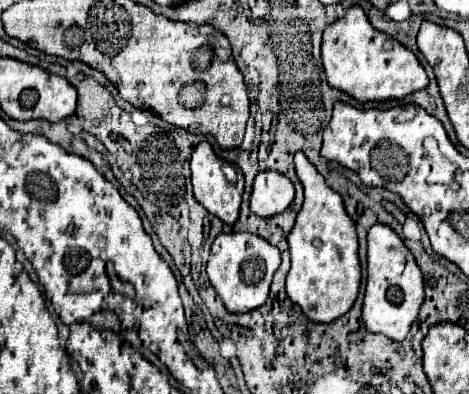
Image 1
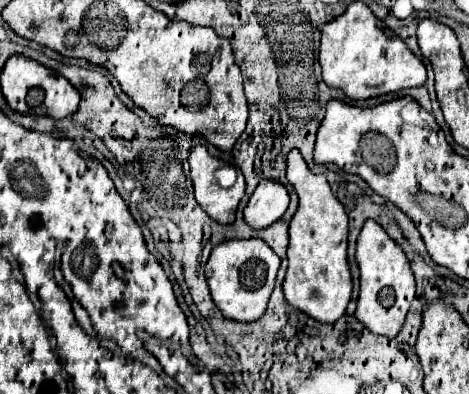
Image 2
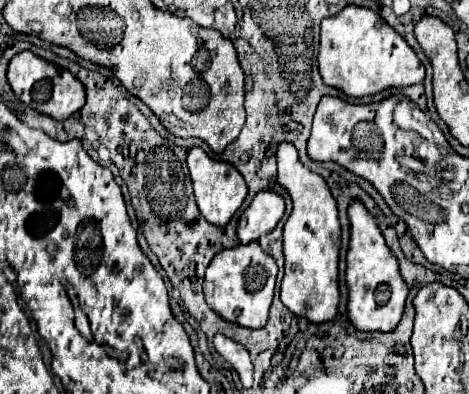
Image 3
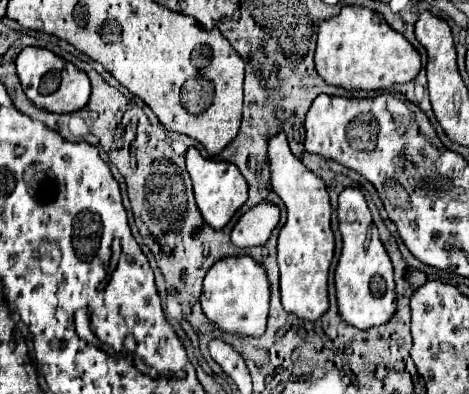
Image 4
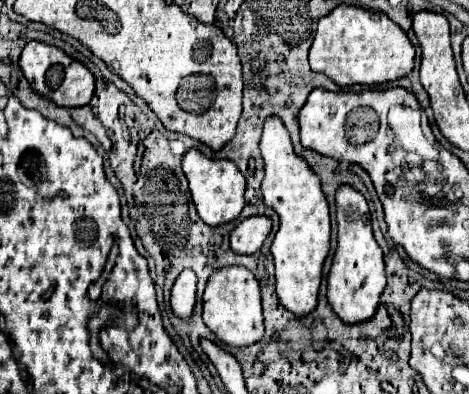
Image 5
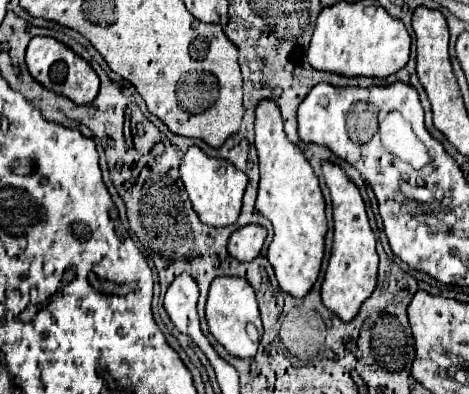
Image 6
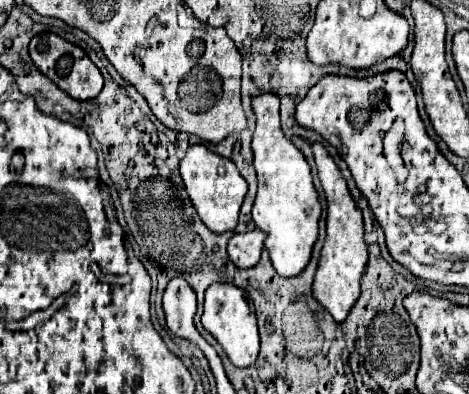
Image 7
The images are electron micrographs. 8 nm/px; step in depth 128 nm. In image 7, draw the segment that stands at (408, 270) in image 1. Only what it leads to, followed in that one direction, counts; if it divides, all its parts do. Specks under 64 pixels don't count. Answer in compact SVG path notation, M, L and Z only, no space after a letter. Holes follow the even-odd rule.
M312 142L312 152L316 160L316 170L320 184L324 188L326 200L328 200L328 218L326 218L326 240L324 248L320 252L314 284L312 284L312 294L314 298L332 314L336 322L342 322L354 302L360 296L360 278L364 274L364 266L368 262L368 250L366 250L366 240L364 240L364 224L362 224L362 214L356 208L348 186L326 152L326 148L318 142Z

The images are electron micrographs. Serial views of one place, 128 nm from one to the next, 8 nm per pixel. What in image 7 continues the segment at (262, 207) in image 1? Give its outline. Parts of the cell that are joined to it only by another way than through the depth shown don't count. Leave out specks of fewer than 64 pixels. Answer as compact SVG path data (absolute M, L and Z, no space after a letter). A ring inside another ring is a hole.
M260 230L234 234L228 242L228 256L236 268L252 268L258 264L262 248L264 248L266 234Z

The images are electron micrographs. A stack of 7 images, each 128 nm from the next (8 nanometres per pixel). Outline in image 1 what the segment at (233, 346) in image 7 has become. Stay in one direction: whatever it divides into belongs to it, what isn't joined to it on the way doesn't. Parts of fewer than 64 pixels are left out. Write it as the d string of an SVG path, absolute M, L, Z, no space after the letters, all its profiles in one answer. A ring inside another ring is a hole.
M234 232L234 234L220 234L214 240L206 272L210 284L224 302L226 310L232 314L244 314L260 308L266 302L270 282L278 266L280 266L280 252L276 246L268 244L260 236L248 232Z

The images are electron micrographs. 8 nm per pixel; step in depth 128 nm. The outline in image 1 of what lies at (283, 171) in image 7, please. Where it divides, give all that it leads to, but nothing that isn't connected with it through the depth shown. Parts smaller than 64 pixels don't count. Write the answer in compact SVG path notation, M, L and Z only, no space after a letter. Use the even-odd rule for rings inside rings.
M296 152L294 166L298 180L304 186L304 204L296 216L294 228L288 234L292 268L286 276L286 294L312 322L332 322L346 314L358 296L358 238L340 194L328 188L324 176L302 152Z

